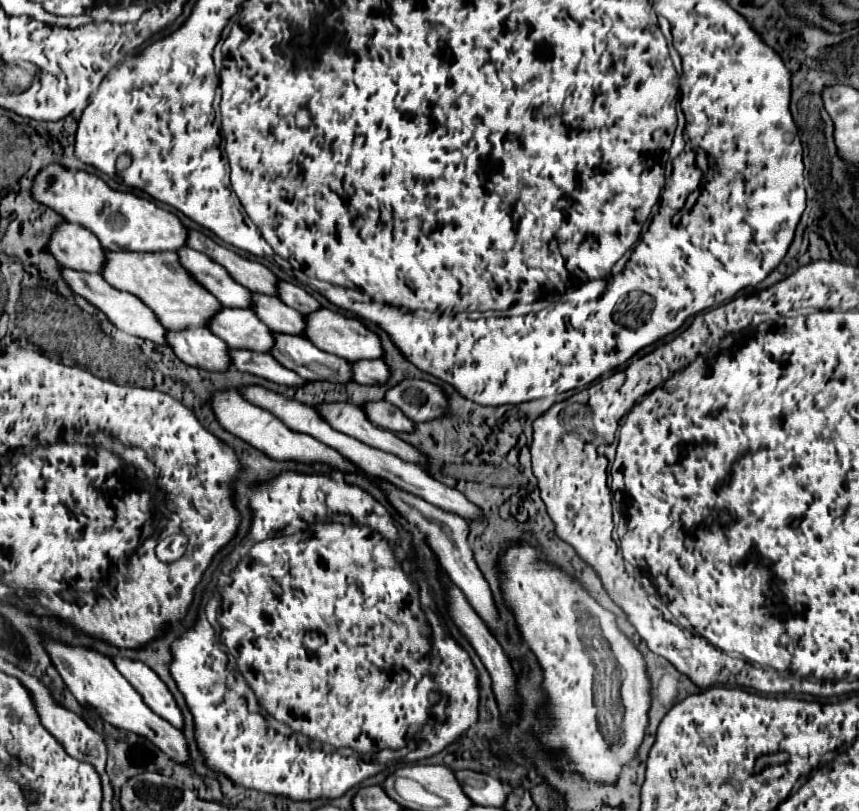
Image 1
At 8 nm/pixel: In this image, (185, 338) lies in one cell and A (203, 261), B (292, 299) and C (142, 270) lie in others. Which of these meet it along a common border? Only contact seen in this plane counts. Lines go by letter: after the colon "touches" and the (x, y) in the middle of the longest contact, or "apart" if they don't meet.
A: apart
B: apart
C: touches (186, 328)

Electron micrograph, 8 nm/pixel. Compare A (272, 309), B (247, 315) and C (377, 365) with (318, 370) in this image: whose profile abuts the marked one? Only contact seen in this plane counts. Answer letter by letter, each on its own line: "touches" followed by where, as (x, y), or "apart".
A: touches (288, 333)
B: touches (274, 340)
C: touches (351, 371)

